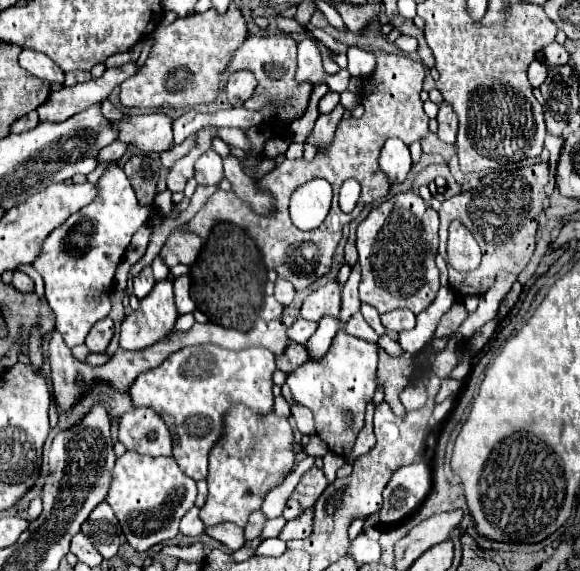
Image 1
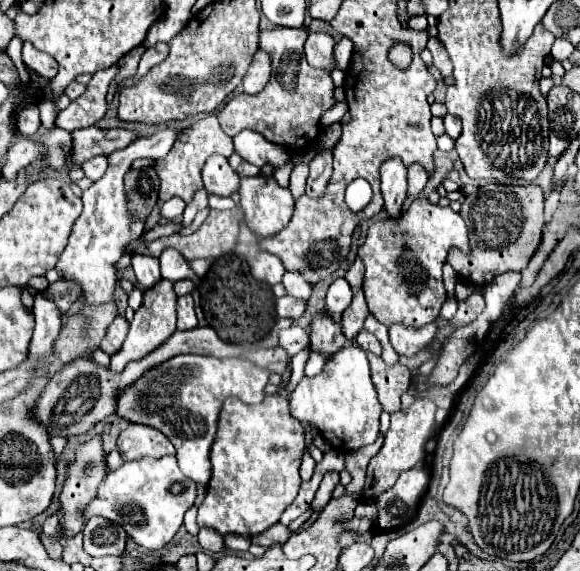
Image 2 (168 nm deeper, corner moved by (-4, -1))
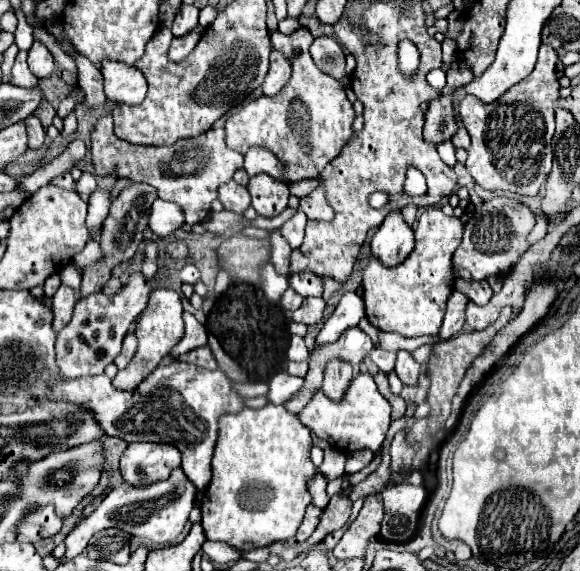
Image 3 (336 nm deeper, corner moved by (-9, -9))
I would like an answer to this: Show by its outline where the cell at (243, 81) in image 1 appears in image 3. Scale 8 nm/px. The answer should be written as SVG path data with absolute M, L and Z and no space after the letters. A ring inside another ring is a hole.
M272 50L272 54L270 54L270 70L268 70L268 76L266 76L264 84L262 84L264 94L266 96L278 94L288 84L290 74L292 74L290 60L282 52Z

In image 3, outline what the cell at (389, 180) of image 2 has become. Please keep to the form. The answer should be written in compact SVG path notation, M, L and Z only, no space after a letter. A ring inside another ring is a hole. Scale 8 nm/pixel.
M392 212L372 238L372 256L386 268L394 268L414 250L414 232L406 226L402 212Z

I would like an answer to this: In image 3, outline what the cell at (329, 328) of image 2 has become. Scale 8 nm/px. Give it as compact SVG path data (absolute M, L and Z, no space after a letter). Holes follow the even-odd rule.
M332 360L324 372L324 386L322 392L334 400L340 402L354 378L354 368L350 364L344 364L342 360Z

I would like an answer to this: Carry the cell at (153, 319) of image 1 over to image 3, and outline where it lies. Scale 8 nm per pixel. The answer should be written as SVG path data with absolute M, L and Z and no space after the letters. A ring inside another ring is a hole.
M156 288L150 294L148 308L140 314L140 320L138 320L138 326L136 326L136 336L138 336L138 352L136 352L136 356L132 358L132 362L124 370L118 370L116 378L112 380L112 386L118 388L118 390L134 390L160 364L160 360L170 354L170 350L184 336L182 300L174 290Z

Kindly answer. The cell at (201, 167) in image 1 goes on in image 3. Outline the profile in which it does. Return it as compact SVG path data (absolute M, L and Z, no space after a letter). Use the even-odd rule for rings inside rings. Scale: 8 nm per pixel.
M230 180L230 182L226 182L226 184L220 186L218 200L224 204L226 210L230 210L230 212L234 212L234 214L244 214L246 208L250 206L248 188L236 184L234 180Z

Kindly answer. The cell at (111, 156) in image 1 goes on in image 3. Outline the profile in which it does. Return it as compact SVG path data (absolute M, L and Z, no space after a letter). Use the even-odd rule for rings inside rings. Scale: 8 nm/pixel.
M84 172L82 174L82 178L76 182L76 188L74 188L78 194L92 194L94 190L96 190L96 178L92 176L92 174L88 174L88 172Z

